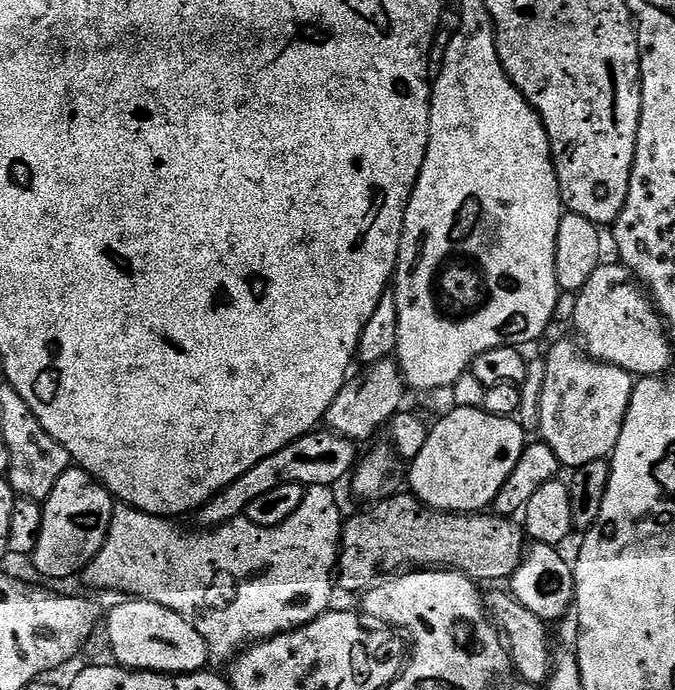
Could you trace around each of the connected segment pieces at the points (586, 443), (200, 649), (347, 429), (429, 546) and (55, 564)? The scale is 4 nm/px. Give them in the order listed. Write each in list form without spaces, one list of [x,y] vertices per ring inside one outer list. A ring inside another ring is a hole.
[[[572,340],[558,341],[543,357],[546,376],[541,390],[538,431],[543,443],[554,450],[561,465],[568,470],[586,466],[586,462],[608,460],[615,452],[634,383],[629,372],[602,360],[593,360]]]
[[[128,598],[124,601],[106,618],[110,644],[119,665],[133,670],[173,674],[199,672],[209,665],[211,656],[206,640],[184,615],[153,600]]]
[[[385,358],[373,364],[363,365],[361,372],[349,375],[342,390],[328,408],[326,424],[331,431],[339,432],[353,442],[368,440],[380,426],[401,411],[406,381],[395,359]]]
[[[411,494],[390,496],[387,500],[373,503],[365,508],[368,509],[358,513],[353,520],[352,517],[345,519],[344,532],[340,536],[338,584],[348,592],[359,593],[377,583],[385,574],[396,574],[407,568],[455,570],[463,572],[477,582],[485,582],[484,580],[508,582],[524,560],[526,533],[517,521],[515,524],[504,516],[488,516],[492,514],[484,512],[440,512],[437,508],[422,506],[420,499]]]
[[[70,466],[66,474],[58,478],[58,486],[54,486],[42,507],[42,530],[38,534],[38,546],[31,555],[33,566],[41,577],[50,576],[54,580],[75,577],[95,558],[98,550],[102,550],[102,542],[106,542],[114,497],[83,468]]]

